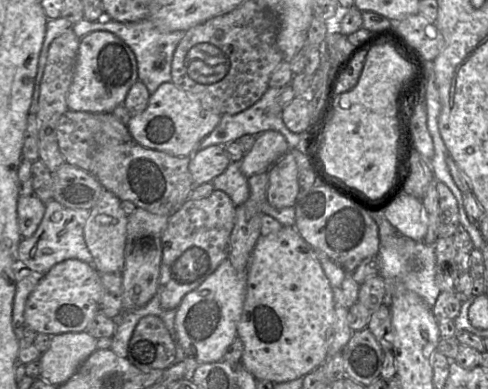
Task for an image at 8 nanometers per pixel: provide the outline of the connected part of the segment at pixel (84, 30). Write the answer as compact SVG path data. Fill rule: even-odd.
M103 18L97 21L82 19L73 24L72 29L80 40L94 31L109 31L121 38L133 51L137 61L138 79L145 84L151 95L156 92L161 84L171 81L173 54L185 33L185 31L180 30L163 32L154 22L148 19L125 23L117 22L110 18Z

